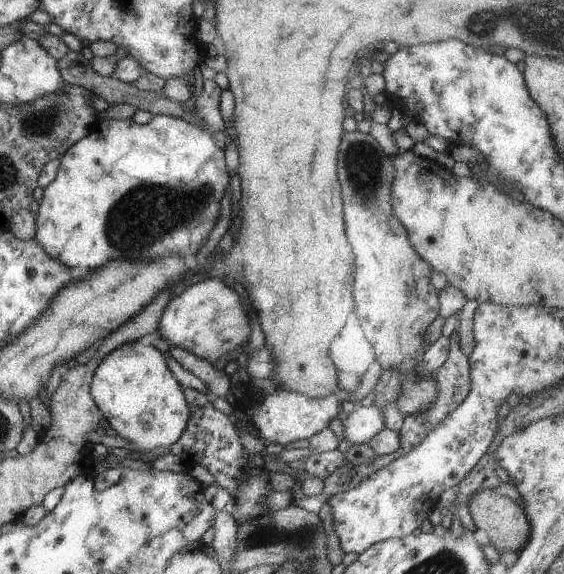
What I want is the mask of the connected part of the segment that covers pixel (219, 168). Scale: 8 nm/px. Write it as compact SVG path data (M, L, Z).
M214 79L200 81L195 105L199 125L163 114L141 125L133 119L97 119L87 137L77 141L60 157L55 180L45 187L39 201L34 240L51 259L59 259L67 267L81 265L85 267L83 272L103 267L113 259L157 261L165 255L181 255L187 260L194 258L217 223L221 199L229 186L224 151L213 139L217 131L225 129L220 113L221 93Z

